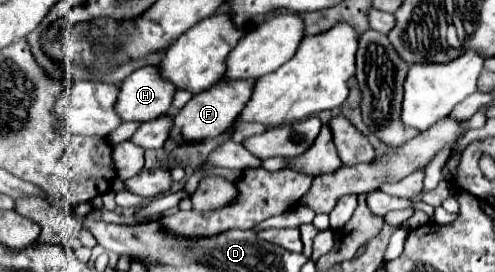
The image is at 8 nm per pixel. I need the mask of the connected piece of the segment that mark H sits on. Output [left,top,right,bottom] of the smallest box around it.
[116,67,174,121]

